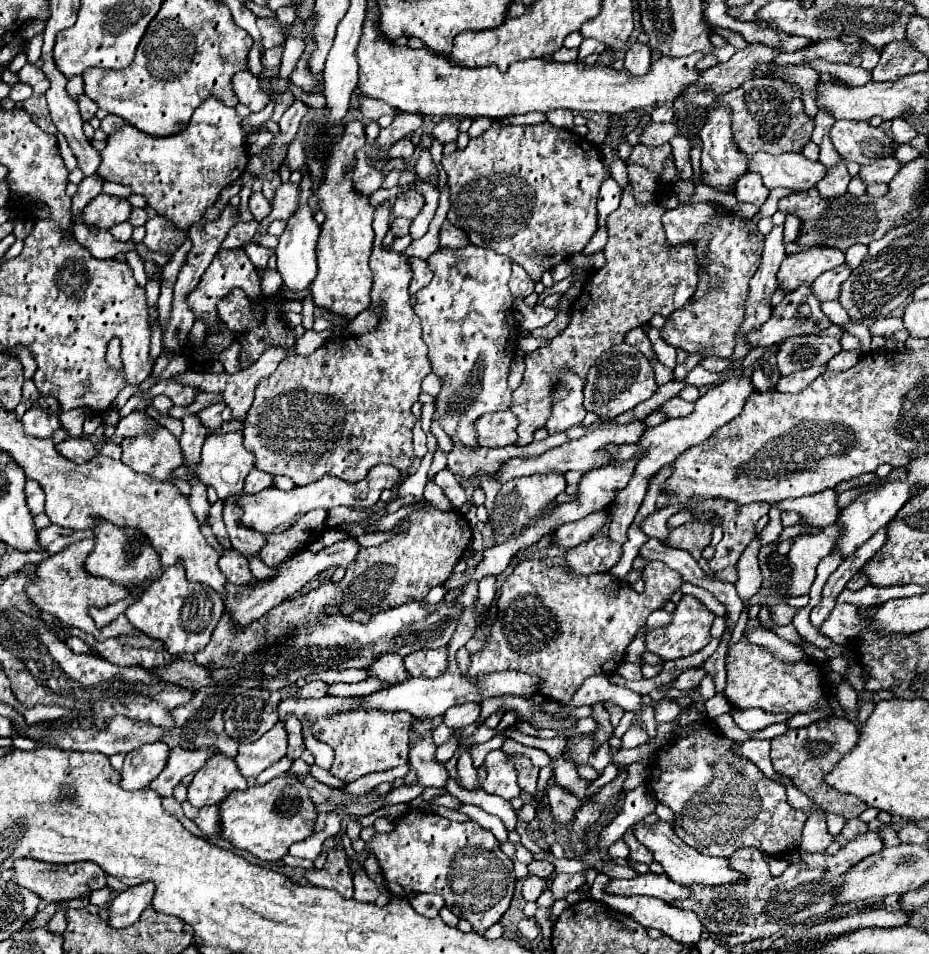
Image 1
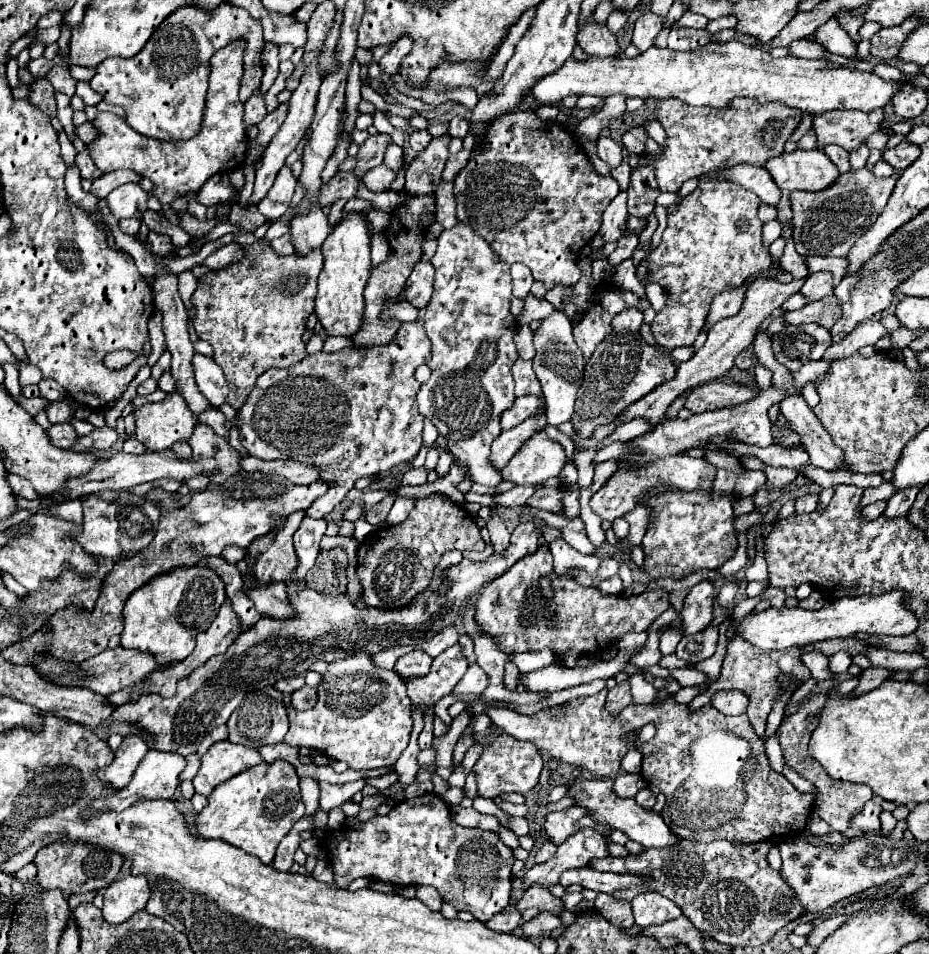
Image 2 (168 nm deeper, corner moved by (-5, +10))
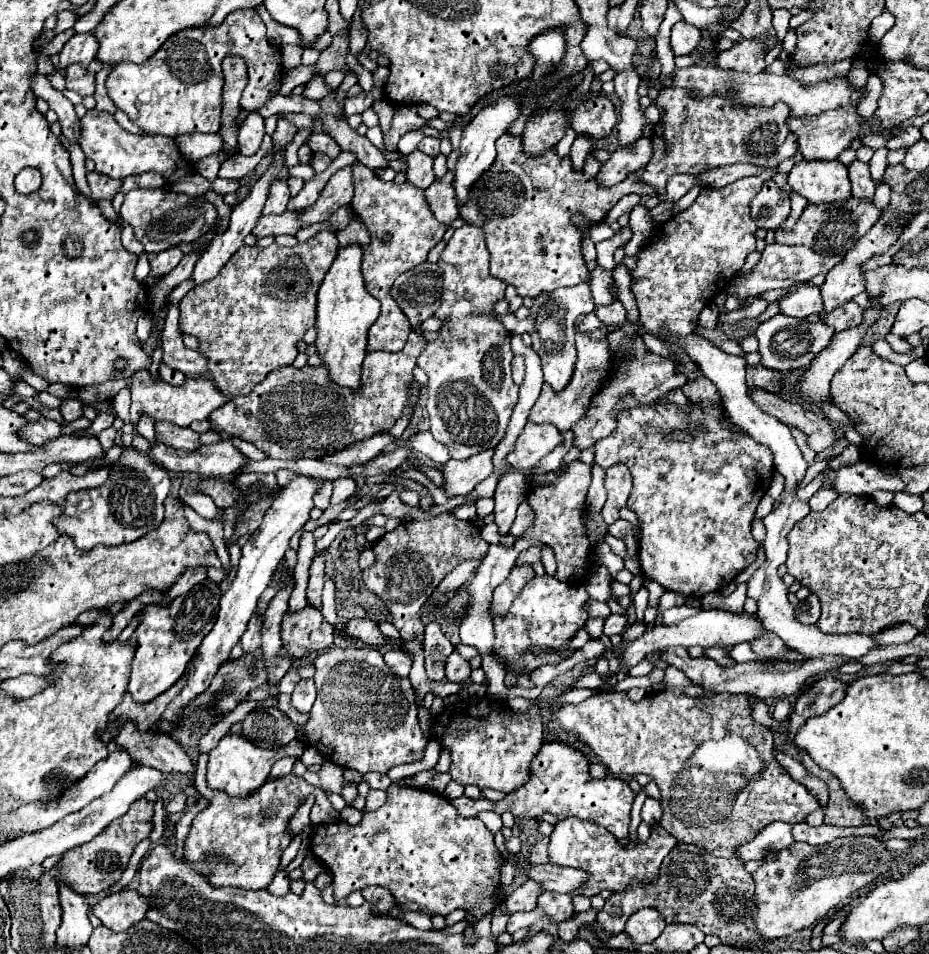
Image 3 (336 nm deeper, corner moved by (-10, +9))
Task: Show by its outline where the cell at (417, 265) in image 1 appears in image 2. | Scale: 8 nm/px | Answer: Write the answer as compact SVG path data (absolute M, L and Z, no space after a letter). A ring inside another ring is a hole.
M419 261L413 267L411 277L407 279L407 301L411 305L415 305L417 309L425 307L431 293L433 293L433 275L435 275L435 267L429 261Z

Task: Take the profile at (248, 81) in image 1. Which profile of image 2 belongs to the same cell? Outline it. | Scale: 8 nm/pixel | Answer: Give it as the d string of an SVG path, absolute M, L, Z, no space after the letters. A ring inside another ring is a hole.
M257 89L257 91L251 95L251 99L245 101L245 125L261 123L263 115L267 115L265 95L261 93L261 89Z

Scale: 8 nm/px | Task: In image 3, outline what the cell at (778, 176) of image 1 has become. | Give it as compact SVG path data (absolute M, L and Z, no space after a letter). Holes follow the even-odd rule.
M802 160L790 170L788 184L810 204L842 202L850 198L848 170L838 160Z

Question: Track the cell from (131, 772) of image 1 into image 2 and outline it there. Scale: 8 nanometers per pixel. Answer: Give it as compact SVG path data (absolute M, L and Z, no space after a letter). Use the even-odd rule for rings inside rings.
M137 735L125 737L121 747L115 753L113 763L109 767L105 767L103 771L99 771L99 779L107 781L119 789L127 787L127 781L131 781L135 767L141 763L141 759L143 759L143 755L147 755L147 751L149 751L149 747L141 737L137 737Z

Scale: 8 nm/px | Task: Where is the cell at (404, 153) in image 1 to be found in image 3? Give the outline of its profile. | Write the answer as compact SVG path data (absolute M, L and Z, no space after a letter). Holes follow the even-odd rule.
M426 136L426 138L418 144L418 148L420 148L422 152L426 152L428 156L436 158L436 156L440 154L440 140L438 140L438 138L430 138L430 136Z

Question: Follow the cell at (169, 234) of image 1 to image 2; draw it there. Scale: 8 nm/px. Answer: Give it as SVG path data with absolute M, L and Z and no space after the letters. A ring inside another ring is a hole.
M149 231L147 239L149 239L149 243L151 243L151 251L155 251L155 253L161 255L161 257L167 257L167 253L173 251L173 243L171 243L169 235L161 235L161 233Z

